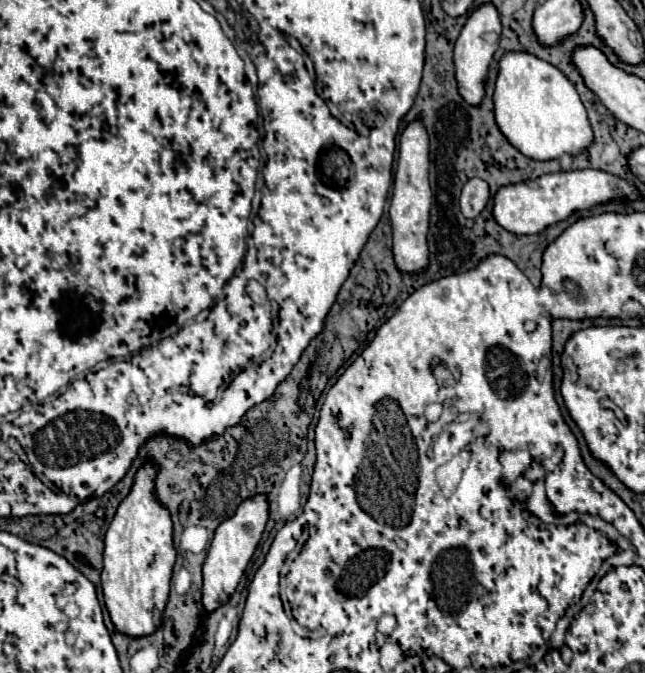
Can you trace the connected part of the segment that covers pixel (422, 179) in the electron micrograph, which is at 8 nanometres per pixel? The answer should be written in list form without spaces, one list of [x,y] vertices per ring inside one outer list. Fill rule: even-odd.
[[[421,119],[411,121],[399,139],[399,161],[395,171],[395,187],[391,199],[391,225],[393,225],[393,257],[401,273],[421,273],[429,267],[429,209],[431,209],[431,189],[427,179],[429,169],[429,137]]]

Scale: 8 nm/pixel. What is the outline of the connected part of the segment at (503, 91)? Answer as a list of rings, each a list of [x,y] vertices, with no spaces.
[[[507,51],[499,59],[497,81],[495,81],[495,91],[493,91],[493,105],[495,105],[495,121],[497,121],[499,131],[517,151],[527,155],[529,159],[551,161],[551,159],[559,159],[565,153],[575,157],[593,145],[593,129],[591,129],[587,111],[585,111],[573,83],[555,65],[551,65],[527,51]]]

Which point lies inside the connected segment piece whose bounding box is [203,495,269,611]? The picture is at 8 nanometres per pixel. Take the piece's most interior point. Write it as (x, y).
(235, 540)

